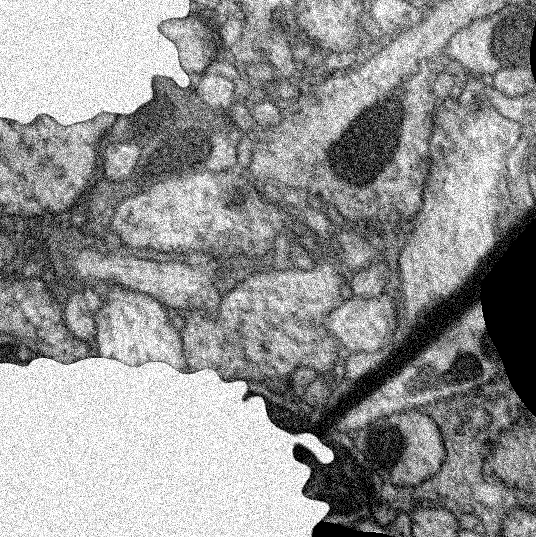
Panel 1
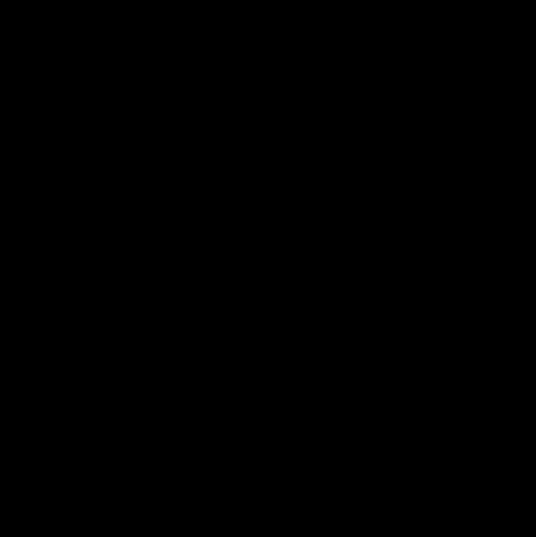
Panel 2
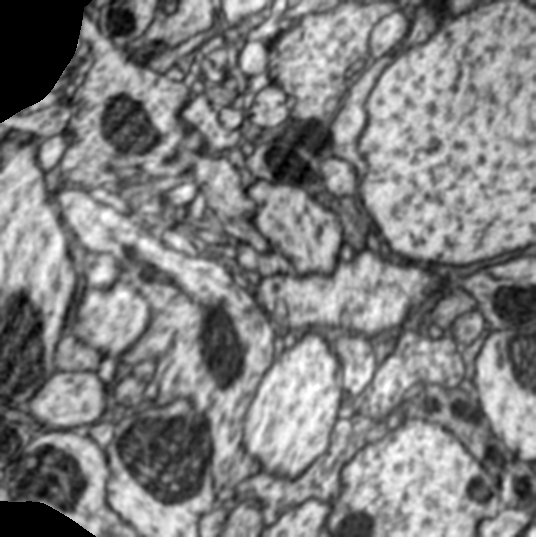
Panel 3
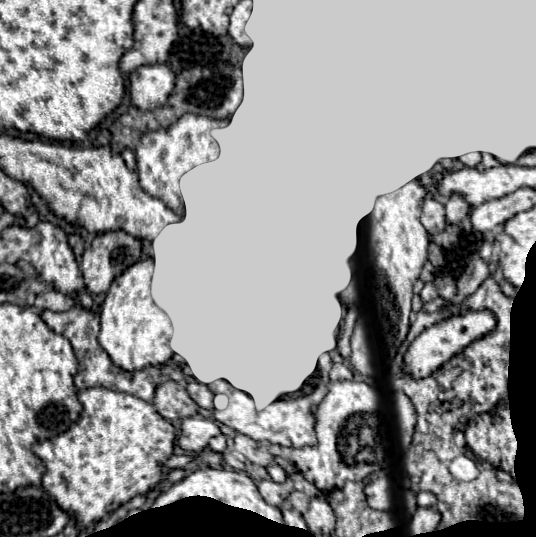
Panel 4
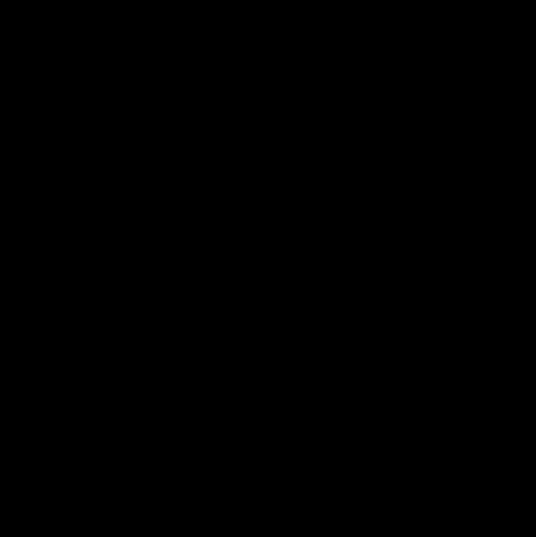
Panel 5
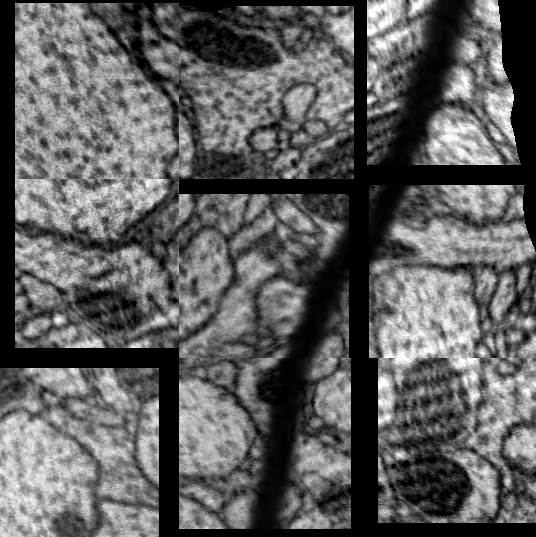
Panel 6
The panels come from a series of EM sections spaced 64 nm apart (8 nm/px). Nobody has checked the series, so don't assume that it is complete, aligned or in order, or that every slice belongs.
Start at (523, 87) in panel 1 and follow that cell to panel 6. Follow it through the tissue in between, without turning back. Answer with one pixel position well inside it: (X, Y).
(455, 83)

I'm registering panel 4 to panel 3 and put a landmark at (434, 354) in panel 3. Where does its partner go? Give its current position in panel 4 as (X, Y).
(22, 237)

